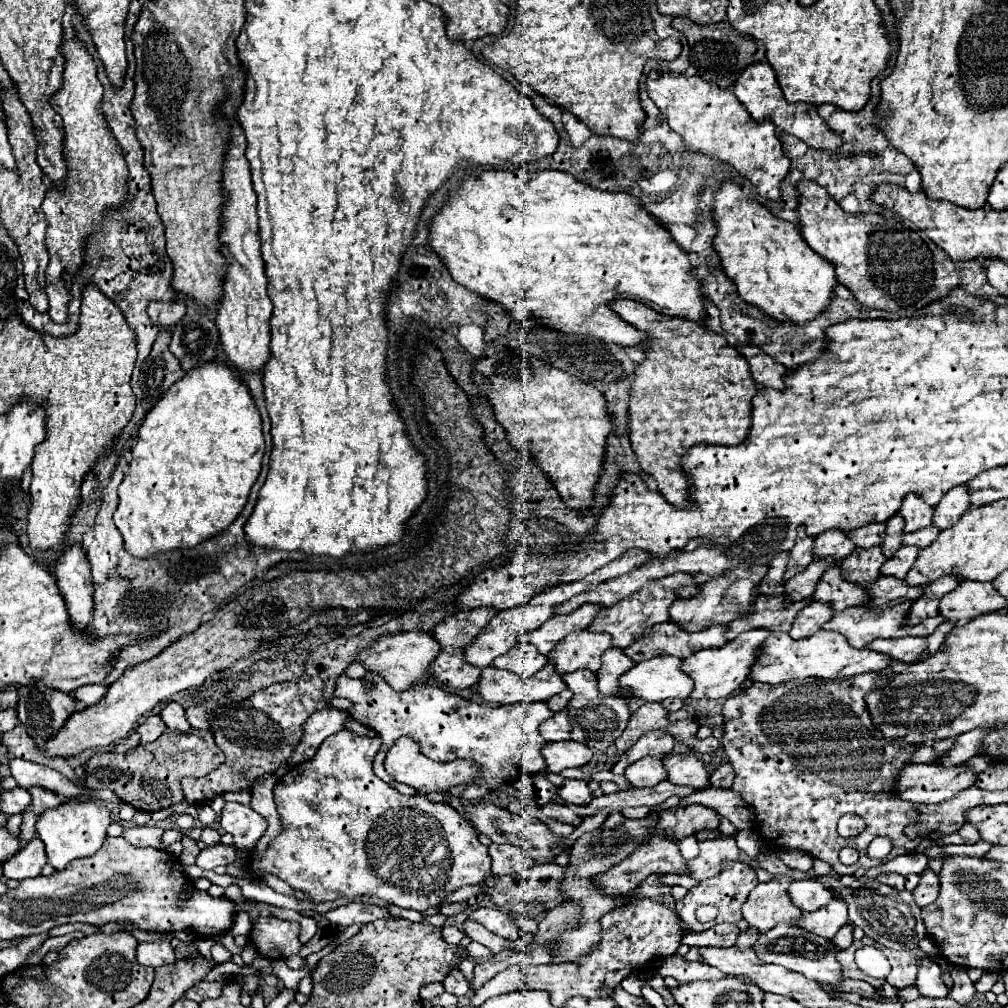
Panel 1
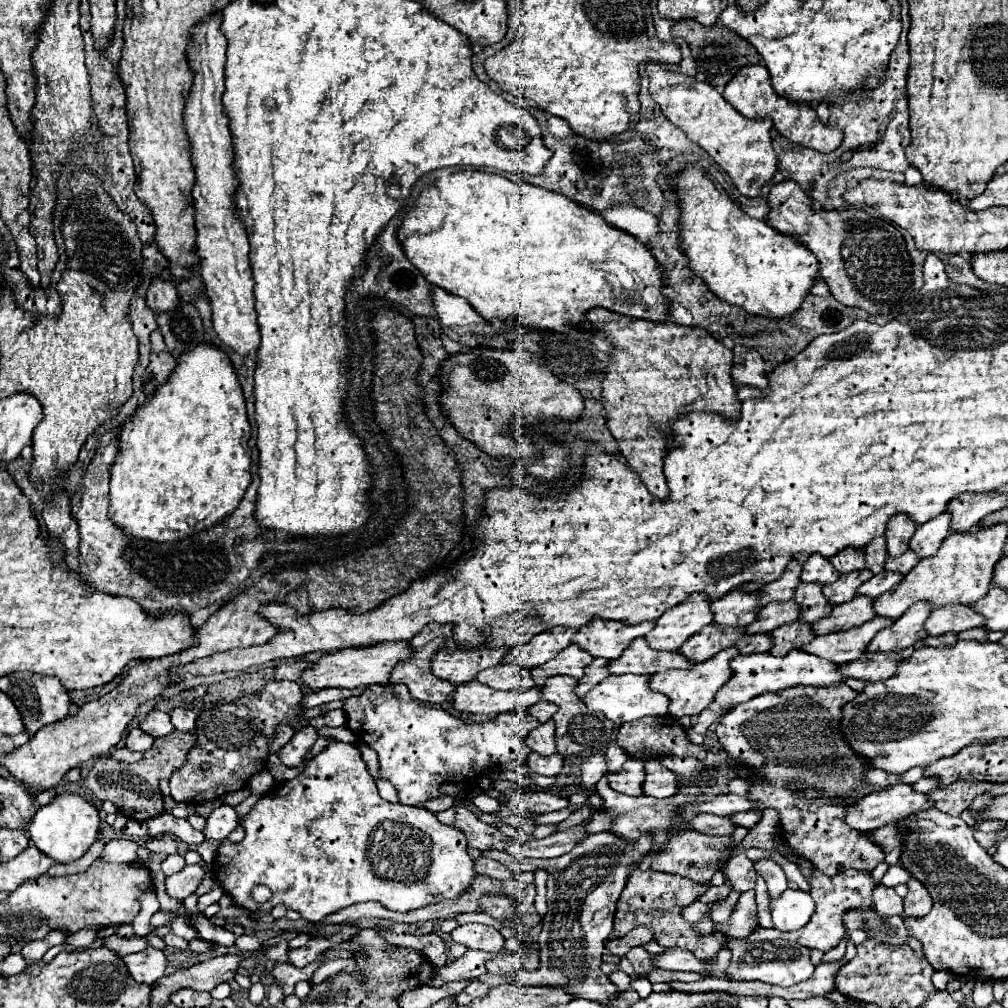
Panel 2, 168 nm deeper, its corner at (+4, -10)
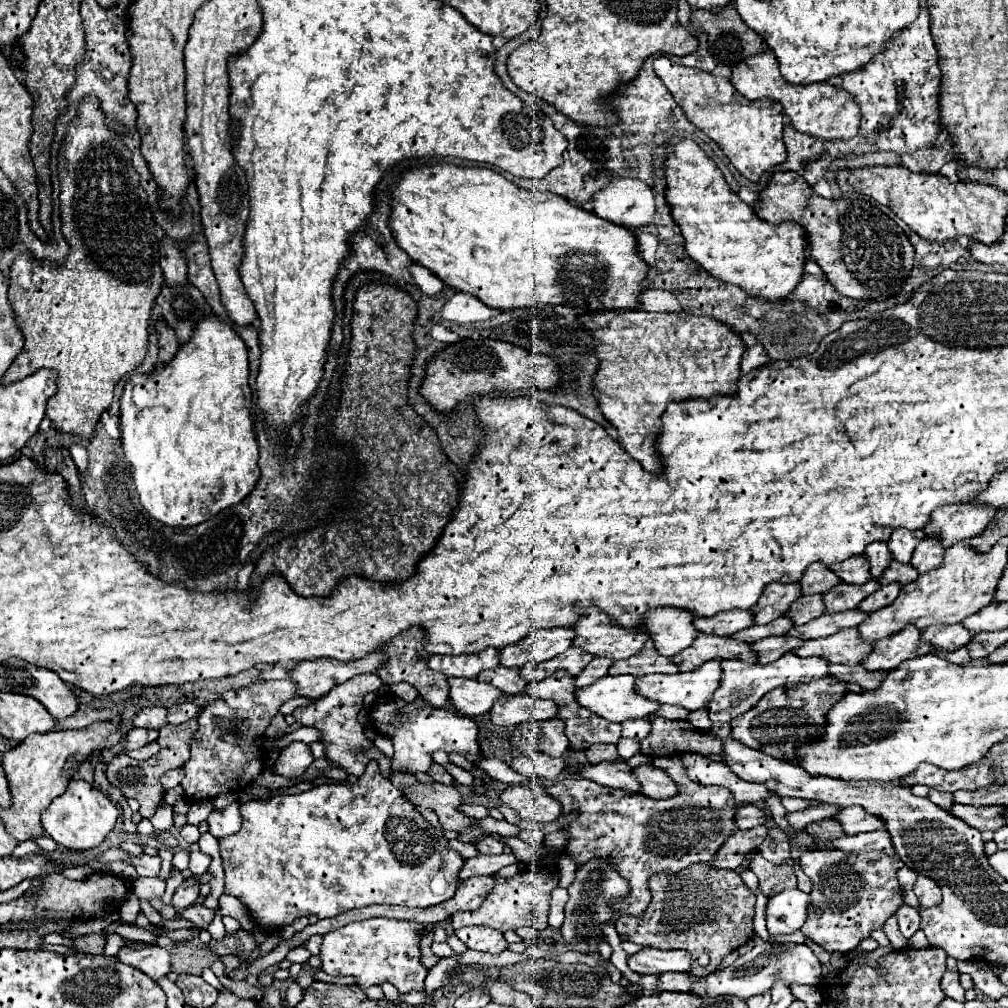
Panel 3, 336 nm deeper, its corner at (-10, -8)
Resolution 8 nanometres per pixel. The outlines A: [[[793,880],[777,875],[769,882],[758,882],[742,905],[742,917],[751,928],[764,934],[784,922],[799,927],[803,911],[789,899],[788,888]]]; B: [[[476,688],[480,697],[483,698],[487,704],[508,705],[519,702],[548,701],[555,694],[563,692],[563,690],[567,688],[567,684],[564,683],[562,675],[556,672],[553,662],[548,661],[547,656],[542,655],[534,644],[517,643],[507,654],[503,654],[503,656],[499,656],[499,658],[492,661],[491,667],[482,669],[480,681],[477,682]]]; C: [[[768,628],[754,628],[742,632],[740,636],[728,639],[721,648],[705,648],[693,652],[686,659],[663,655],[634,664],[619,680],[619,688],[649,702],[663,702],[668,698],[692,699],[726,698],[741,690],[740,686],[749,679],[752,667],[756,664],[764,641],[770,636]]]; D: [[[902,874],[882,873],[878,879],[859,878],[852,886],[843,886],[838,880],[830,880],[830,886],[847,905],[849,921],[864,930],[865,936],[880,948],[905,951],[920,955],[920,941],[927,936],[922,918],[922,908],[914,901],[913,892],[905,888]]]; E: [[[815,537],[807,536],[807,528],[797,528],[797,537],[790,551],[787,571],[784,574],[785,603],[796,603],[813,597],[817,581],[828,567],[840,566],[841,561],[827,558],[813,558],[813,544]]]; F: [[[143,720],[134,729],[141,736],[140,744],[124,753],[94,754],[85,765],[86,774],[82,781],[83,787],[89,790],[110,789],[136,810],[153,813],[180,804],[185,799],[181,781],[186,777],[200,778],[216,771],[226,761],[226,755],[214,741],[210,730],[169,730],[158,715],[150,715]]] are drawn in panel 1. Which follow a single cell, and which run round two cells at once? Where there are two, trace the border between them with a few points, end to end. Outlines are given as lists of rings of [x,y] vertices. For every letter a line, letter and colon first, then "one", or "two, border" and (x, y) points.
A: one
B: two, border (548, 661), (534, 675), (528, 677), (516, 674), (508, 669), (491, 667)
C: two, border (683, 659), (680, 667), (693, 683), (691, 697)
D: two, border (878, 879), (880, 882), (887, 883), (896, 890), (904, 888)
E: two, border (814, 559), (805, 569), (785, 581)
F: two, border (167, 729), (155, 740), (140, 743)

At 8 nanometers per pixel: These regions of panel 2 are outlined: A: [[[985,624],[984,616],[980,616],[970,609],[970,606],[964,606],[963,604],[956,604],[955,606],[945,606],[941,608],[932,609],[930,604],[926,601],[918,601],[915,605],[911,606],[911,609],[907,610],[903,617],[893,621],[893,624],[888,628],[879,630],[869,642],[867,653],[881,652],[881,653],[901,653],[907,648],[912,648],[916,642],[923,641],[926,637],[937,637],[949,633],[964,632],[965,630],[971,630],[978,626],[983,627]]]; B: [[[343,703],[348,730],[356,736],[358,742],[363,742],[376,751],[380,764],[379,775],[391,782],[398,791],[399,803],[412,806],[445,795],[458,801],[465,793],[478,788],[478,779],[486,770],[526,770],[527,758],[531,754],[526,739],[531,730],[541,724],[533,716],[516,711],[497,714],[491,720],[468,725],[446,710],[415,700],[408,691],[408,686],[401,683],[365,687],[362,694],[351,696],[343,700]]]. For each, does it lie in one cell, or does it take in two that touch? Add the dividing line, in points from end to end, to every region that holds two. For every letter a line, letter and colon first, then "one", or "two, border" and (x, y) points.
A: two, border (933, 609), (923, 621), (922, 627), (927, 636)
B: one

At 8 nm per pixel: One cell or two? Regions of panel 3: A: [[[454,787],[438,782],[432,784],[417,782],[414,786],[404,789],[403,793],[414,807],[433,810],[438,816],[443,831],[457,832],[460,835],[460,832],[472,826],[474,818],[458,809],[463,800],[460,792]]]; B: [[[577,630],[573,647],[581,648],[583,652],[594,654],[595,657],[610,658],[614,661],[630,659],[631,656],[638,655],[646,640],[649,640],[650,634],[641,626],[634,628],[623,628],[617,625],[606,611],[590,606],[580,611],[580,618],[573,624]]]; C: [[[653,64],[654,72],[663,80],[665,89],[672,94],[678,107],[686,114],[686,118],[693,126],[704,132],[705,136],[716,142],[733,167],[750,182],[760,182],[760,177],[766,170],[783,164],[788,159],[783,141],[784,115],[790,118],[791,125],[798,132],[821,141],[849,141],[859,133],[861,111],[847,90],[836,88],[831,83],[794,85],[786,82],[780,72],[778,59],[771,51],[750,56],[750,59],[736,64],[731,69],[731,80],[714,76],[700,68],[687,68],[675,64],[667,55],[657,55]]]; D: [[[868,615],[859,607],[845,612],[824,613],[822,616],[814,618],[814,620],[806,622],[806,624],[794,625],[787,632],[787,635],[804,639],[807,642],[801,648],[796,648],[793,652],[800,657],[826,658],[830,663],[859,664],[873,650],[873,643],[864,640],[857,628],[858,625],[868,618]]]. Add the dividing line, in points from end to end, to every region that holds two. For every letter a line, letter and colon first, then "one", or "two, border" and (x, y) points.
A: one
B: one
C: two, border (731, 80), (731, 83), (747, 99), (769, 98), (775, 100), (780, 104), (785, 114)
D: two, border (856, 627), (852, 626), (836, 631), (831, 635), (812, 638), (807, 641)

